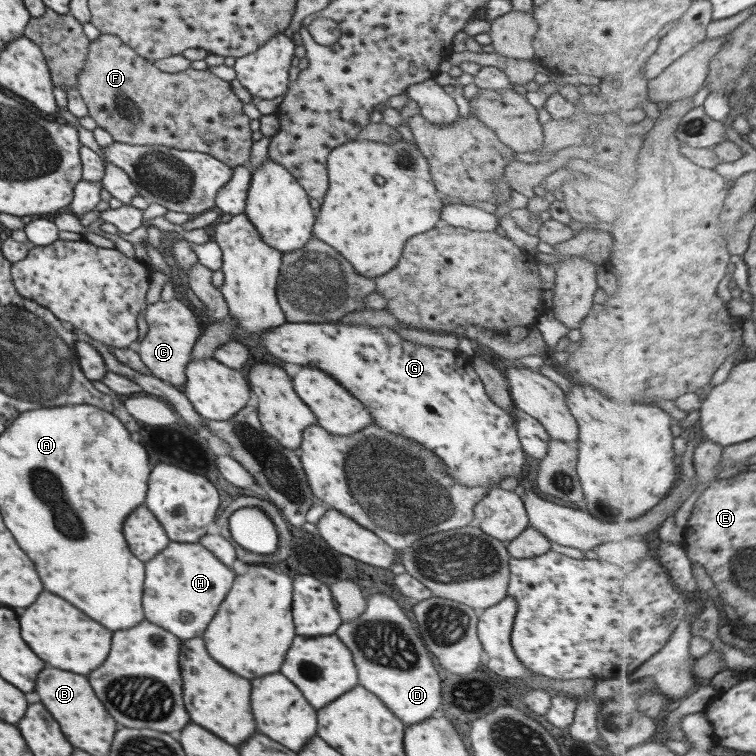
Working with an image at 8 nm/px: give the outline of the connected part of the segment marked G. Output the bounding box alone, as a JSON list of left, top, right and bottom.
[250,322,528,487]

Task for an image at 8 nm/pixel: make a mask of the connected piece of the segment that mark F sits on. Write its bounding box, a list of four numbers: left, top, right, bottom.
[76,34,254,171]

